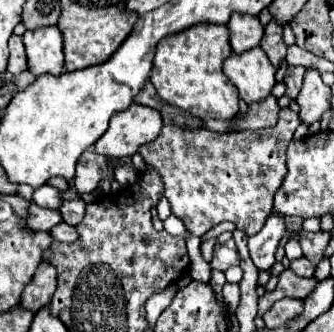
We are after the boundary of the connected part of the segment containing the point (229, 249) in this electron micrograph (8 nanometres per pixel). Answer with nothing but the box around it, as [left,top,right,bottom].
[211,240,239,272]

